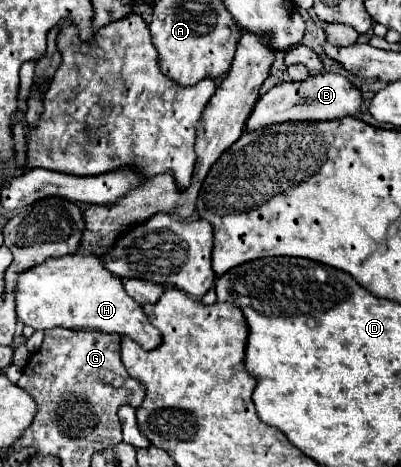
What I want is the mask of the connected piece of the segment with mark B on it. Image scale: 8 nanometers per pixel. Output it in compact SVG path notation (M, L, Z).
M315 74L305 82L281 82L273 86L267 94L259 96L253 112L245 122L243 132L253 132L257 128L267 128L279 122L321 122L321 120L339 120L353 116L363 106L361 90L355 88L349 78L343 74Z

